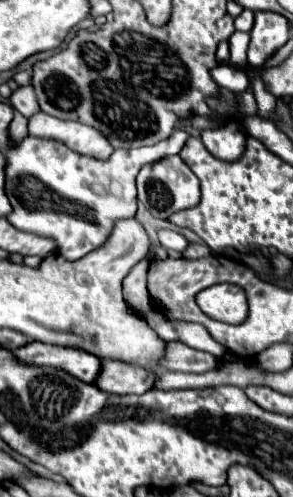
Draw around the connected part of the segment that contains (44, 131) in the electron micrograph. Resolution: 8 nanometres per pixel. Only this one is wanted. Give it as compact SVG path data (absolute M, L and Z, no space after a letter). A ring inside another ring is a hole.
M36 113L28 121L28 133L32 137L42 139L54 139L70 147L72 151L80 155L90 155L94 159L108 159L112 155L112 147L108 145L106 137L98 133L96 129L90 129L88 125L82 125L78 121L62 121L56 117L50 117L46 113Z

